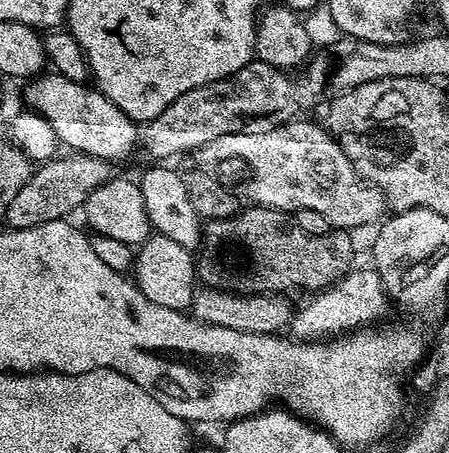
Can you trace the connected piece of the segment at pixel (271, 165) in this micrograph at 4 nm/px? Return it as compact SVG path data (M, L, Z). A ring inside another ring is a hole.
M307 117L296 118L261 133L229 133L225 137L217 137L217 141L209 141L209 145L199 148L197 158L203 165L240 159L251 170L251 180L247 183L247 195L251 199L248 200L261 207L272 207L288 213L313 209L316 213L322 213L325 221L329 221L335 229L356 229L355 227L363 227L366 223L378 224L385 215L383 194L370 183L365 183L353 169L349 157L345 157L341 145L330 130L326 126L318 127L317 124L310 123Z

